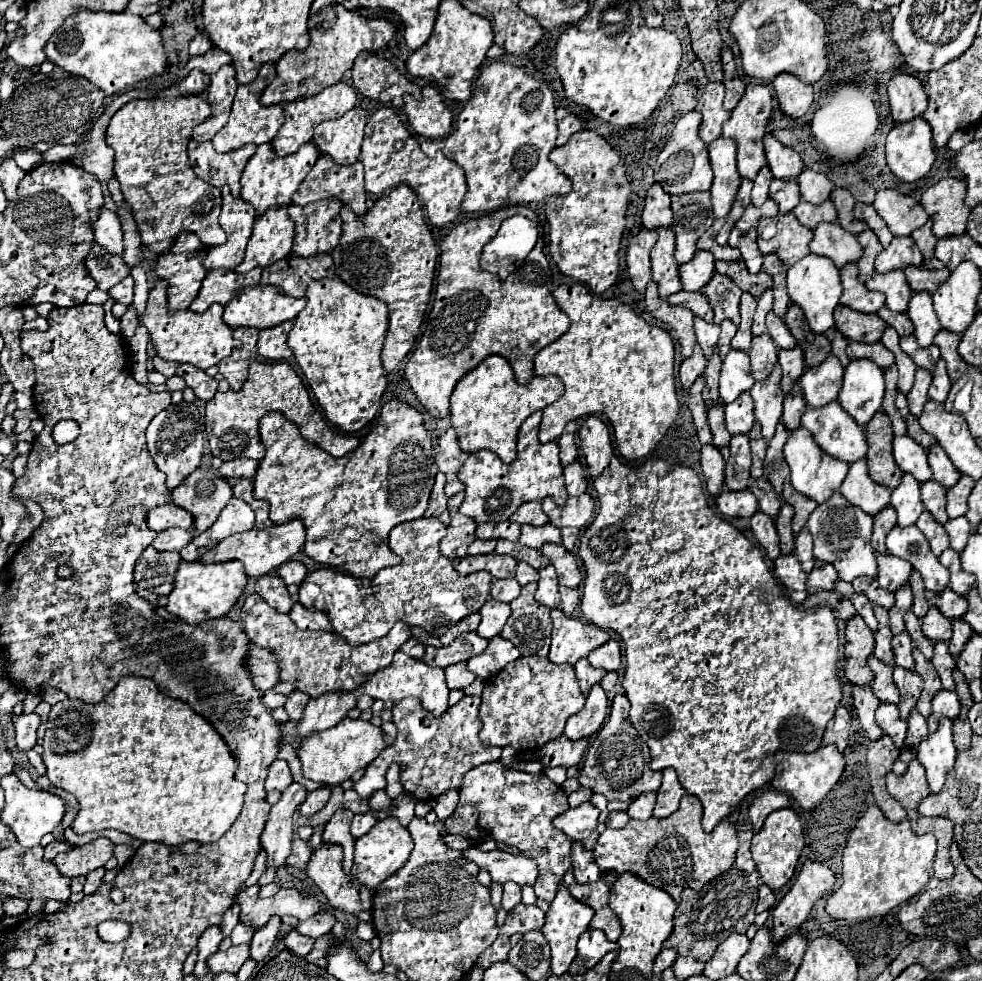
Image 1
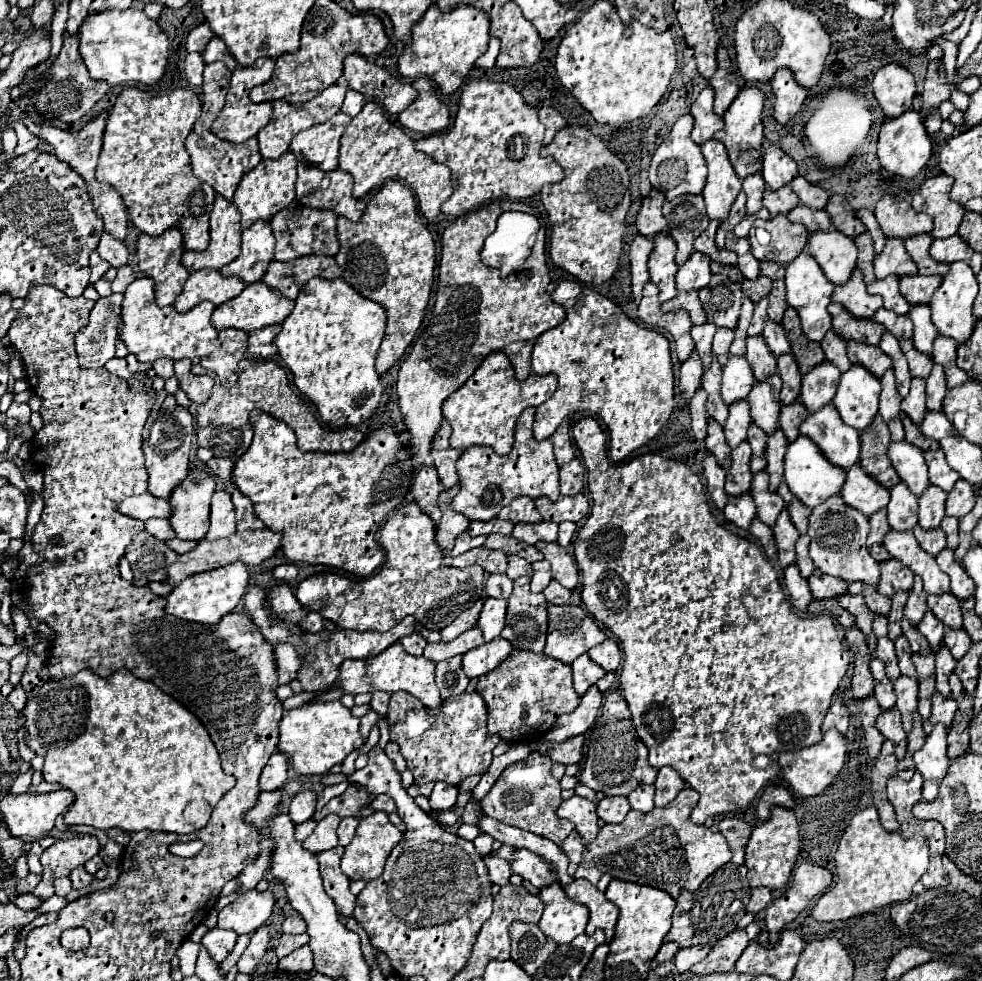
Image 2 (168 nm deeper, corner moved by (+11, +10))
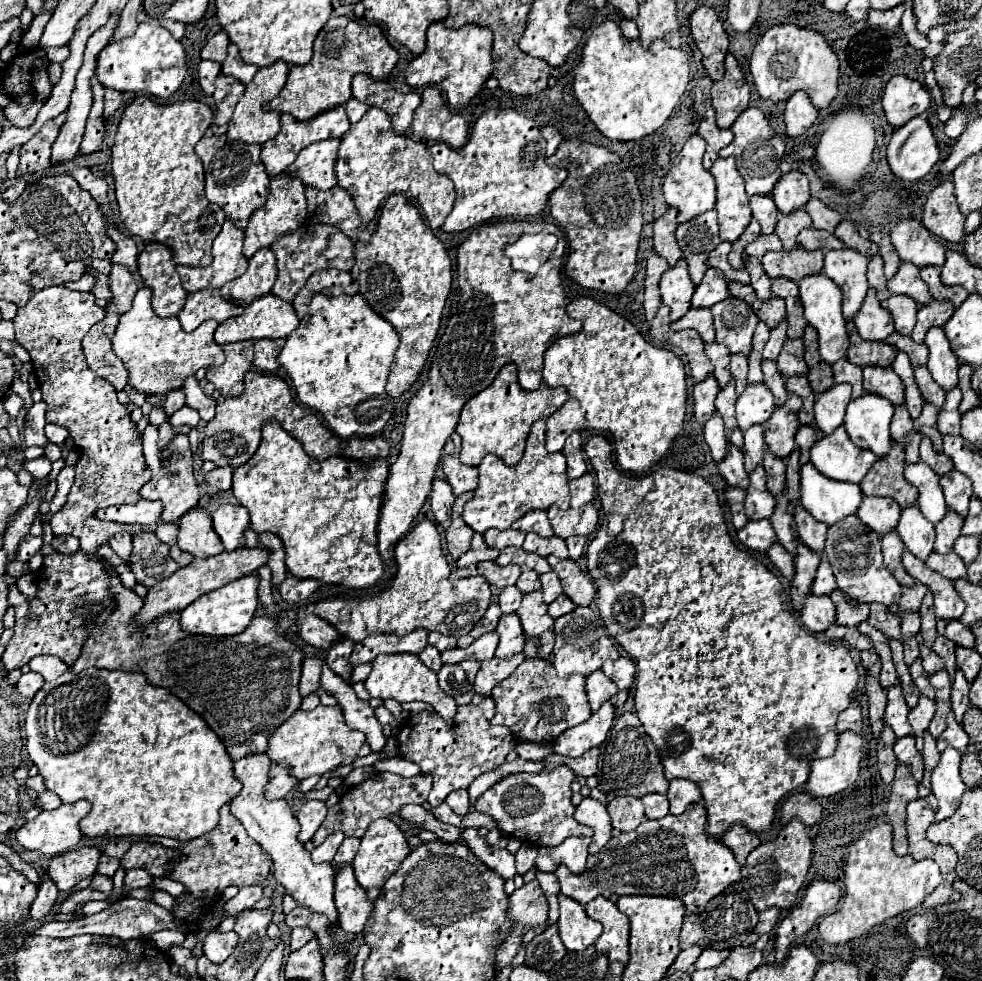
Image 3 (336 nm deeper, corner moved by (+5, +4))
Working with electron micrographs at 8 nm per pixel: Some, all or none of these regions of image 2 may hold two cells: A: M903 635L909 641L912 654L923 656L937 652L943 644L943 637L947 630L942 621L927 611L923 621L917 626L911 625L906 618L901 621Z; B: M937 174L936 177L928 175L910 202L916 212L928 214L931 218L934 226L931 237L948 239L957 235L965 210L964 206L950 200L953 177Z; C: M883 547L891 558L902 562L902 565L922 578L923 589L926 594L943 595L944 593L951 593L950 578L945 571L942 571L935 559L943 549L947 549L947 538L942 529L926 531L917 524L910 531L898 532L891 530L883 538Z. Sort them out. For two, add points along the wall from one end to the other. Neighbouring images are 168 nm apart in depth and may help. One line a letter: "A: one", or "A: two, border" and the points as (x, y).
A: two, border (917, 626), (917, 630), (927, 640), (927, 643), (934, 652)
B: one
C: two, border (913, 530), (914, 539), (934, 558)

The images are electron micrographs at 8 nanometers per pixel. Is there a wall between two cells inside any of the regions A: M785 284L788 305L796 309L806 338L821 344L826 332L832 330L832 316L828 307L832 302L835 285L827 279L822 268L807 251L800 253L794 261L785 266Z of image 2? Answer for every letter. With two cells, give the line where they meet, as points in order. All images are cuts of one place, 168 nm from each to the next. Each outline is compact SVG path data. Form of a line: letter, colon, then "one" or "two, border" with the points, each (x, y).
A: one

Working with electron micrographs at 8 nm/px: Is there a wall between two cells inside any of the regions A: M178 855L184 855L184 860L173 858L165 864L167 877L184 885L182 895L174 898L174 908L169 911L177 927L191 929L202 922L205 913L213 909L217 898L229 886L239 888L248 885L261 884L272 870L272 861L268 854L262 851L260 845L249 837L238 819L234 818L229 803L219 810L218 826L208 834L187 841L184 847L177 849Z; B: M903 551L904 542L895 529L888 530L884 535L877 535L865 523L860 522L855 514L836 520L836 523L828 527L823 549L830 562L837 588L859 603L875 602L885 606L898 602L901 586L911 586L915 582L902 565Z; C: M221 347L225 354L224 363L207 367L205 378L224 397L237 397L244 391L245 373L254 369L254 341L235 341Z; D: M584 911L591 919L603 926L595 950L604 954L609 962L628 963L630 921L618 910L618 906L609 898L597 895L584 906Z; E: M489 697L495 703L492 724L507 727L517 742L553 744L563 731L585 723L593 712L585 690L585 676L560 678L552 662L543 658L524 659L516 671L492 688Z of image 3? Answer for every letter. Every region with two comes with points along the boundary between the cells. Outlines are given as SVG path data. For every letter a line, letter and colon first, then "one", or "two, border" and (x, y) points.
A: one
B: two, border (881, 536), (882, 562), (901, 585)
C: one
D: one
E: one

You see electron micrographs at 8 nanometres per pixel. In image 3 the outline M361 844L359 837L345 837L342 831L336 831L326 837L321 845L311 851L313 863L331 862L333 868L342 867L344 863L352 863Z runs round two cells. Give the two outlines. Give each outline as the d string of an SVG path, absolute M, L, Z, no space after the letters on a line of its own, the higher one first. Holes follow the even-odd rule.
M336 831L328 835L321 845L315 846L311 851L312 862L317 864L332 862L344 839L345 836L342 831Z
M345 837L342 841L334 860L332 860L331 865L333 868L342 867L344 863L352 863L354 856L358 852L358 848L361 844L361 838L359 837Z

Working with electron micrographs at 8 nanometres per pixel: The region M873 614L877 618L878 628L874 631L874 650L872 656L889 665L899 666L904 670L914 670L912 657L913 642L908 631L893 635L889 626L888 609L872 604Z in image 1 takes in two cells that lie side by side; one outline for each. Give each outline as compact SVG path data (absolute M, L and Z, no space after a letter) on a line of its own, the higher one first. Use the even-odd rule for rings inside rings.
M872 604L873 614L877 618L878 628L874 631L874 650L872 656L877 657L881 662L894 665L893 650L891 647L891 639L893 632L889 626L888 609L876 604Z
M902 631L891 639L894 666L904 670L914 670L915 662L912 657L913 642L908 631Z

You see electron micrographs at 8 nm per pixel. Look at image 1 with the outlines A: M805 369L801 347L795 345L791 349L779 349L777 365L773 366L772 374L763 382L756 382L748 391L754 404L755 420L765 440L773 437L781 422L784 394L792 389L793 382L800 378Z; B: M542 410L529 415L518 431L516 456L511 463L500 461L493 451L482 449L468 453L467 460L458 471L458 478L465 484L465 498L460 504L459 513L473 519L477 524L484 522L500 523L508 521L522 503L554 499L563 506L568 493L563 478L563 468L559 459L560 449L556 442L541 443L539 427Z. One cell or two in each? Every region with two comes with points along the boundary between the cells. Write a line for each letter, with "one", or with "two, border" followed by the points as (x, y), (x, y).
A: two, border (778, 365), (781, 371), (779, 385), (784, 393)
B: one

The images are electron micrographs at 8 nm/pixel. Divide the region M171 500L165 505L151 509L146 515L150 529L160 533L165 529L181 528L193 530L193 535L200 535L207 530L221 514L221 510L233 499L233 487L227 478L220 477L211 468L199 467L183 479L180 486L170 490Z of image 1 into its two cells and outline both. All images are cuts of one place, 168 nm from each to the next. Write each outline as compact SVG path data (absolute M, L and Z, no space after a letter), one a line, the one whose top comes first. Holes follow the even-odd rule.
M199 467L183 479L180 486L170 490L171 502L182 507L193 515L193 535L200 535L207 530L221 514L221 510L233 499L233 487L227 478L220 477L218 472L211 468Z
M170 500L165 505L151 509L146 515L146 522L149 528L157 533L172 528L193 530L194 525L193 515Z

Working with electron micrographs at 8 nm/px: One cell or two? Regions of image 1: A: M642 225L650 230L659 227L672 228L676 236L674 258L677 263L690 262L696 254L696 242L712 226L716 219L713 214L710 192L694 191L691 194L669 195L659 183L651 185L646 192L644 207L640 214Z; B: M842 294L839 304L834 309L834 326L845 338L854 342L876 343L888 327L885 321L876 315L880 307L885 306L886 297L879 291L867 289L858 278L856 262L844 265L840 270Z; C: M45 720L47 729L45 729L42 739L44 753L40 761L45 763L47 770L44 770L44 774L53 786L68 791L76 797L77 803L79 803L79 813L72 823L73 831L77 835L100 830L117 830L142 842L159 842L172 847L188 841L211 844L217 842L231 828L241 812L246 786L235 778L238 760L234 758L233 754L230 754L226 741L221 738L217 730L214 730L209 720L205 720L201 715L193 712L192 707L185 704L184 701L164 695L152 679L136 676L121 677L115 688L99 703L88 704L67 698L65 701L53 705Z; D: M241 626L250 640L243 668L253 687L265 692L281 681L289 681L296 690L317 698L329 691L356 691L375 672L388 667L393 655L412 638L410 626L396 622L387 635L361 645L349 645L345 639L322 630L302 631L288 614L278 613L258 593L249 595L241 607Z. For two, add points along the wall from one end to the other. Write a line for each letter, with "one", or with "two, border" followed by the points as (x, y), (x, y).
A: two, border (672, 196), (669, 199), (673, 218), (672, 227)
B: two, border (839, 304), (850, 306), (854, 310), (875, 314)
C: one
D: two, border (250, 642), (252, 641), (257, 646), (267, 649), (274, 657), (278, 667), (279, 680)

